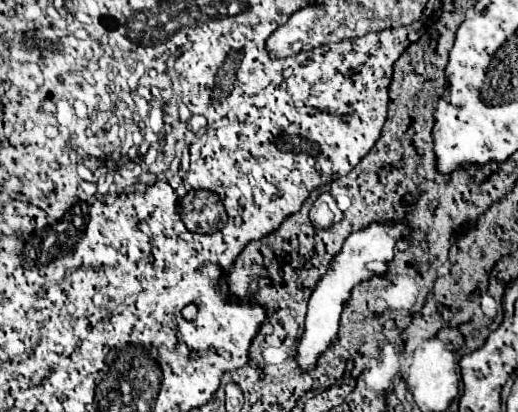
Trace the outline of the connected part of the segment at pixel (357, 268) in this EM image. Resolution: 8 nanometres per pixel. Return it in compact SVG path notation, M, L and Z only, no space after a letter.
M371 224L359 232L353 232L351 236L347 236L341 254L333 260L333 266L329 268L329 272L319 280L317 288L313 290L311 298L309 298L309 310L307 310L307 320L305 320L305 332L301 336L299 348L297 348L297 362L303 370L309 370L315 366L317 356L321 352L325 352L331 344L331 340L337 334L339 328L339 316L343 310L343 302L349 298L351 288L355 284L359 284L361 280L371 278L373 272L369 272L365 268L367 262L373 260L381 260L381 262L389 262L393 258L393 244L397 238L405 238L409 236L409 230L403 224Z

